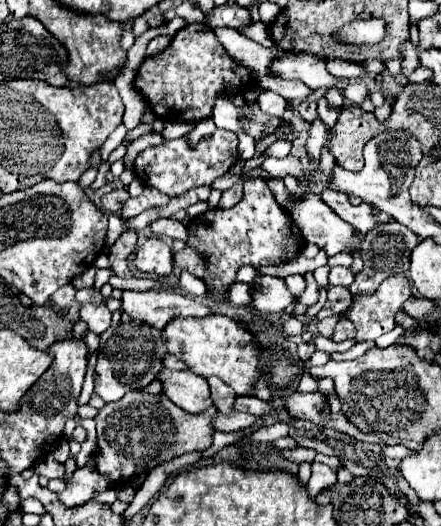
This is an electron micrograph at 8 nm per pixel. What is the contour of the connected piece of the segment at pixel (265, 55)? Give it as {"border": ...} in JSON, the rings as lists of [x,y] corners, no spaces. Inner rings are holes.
{"border":[[[218,27],[218,29],[214,29],[214,33],[228,53],[232,53],[242,65],[248,65],[252,69],[252,73],[256,73],[256,79],[268,75],[268,67],[270,67],[270,61],[274,59],[274,55],[284,55],[282,49],[278,49],[278,47],[266,49],[260,43],[256,43],[228,27]]]}

